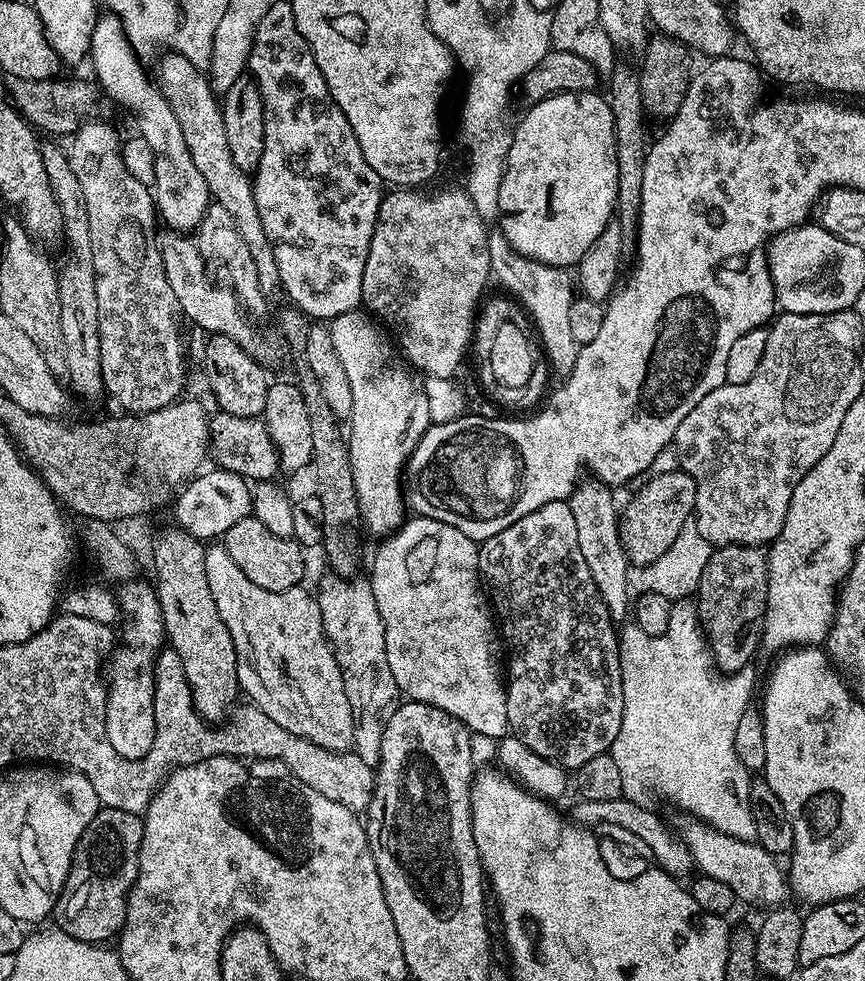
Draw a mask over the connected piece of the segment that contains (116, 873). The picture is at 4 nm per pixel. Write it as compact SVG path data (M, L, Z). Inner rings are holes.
M101 807L94 814L90 826L82 830L82 838L78 838L68 877L56 899L55 927L87 944L103 945L119 933L126 918L128 892L138 874L143 833L143 819L135 812Z

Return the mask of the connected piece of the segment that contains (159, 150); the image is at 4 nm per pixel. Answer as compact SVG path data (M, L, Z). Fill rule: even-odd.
M104 14L97 19L88 56L96 71L95 83L100 85L107 99L109 96L110 99L117 100L122 107L129 108L136 115L136 124L140 127L137 128L138 135L150 142L150 150L154 150L154 182L150 188L154 193L159 219L163 223L165 220L171 231L191 233L204 220L210 203L208 187L198 166L194 166L194 158L190 158L190 146L186 146L182 126L178 126L178 118L174 118L170 102L166 102L150 76L148 81L148 76L140 65L141 57L129 42L126 30L117 16Z

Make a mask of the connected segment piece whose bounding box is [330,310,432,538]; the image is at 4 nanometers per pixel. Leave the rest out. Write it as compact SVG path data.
M360 310L338 314L330 322L330 338L334 338L334 350L342 367L346 369L346 379L354 394L354 410L346 424L346 439L357 506L360 508L359 519L363 527L368 527L376 538L384 538L395 532L406 519L406 492L402 481L412 452L432 423L430 402L426 402L423 379L397 351L385 329L371 315Z

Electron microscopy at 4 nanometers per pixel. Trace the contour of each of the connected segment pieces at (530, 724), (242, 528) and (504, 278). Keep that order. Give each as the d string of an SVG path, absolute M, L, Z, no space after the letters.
M568 501L546 502L546 506L526 514L526 518L518 518L514 526L506 526L506 530L483 541L479 549L480 574L490 593L490 600L494 605L499 627L502 629L502 640L506 645L506 718L511 735L520 739L530 750L534 750L534 754L552 760L565 770L575 770L586 766L590 758L603 756L611 749L614 738L618 738L618 730L622 726L622 710L624 709L624 691L620 673L622 653L617 625L608 613L608 607L598 586L594 584L594 574L590 574L590 566L586 566L586 558L582 558L582 550L578 546L578 530Z
M253 515L242 518L242 522L234 522L234 526L224 532L222 543L226 554L234 558L238 570L242 570L242 574L246 574L254 586L262 586L262 590L281 592L295 588L303 581L300 579L304 576L305 553L301 546L293 539L270 534L270 530L266 530L266 526L262 526L262 522L258 522Z
M503 229L489 231L487 246L490 250L491 275L514 296L518 296L523 306L530 312L544 350L553 370L559 377L566 377L572 372L577 361L580 345L571 333L570 306L574 302L574 282L567 269L550 266L536 259L518 254L509 244Z

